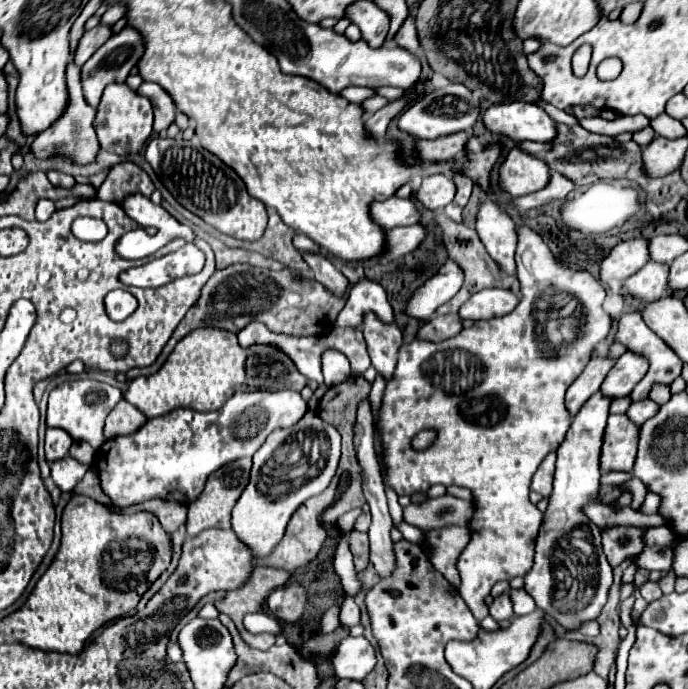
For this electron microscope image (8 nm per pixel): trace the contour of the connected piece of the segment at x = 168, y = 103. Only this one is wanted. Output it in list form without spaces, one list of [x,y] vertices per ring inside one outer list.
[[[142,83],[136,89],[136,93],[150,99],[150,103],[154,107],[154,131],[156,133],[162,133],[174,121],[174,115],[176,115],[174,101],[156,83]]]

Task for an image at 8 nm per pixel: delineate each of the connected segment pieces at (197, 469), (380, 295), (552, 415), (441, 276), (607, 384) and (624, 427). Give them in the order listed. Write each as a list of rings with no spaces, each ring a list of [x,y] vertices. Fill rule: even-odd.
[[[238,391],[222,409],[212,413],[174,409],[162,417],[148,419],[148,423],[138,431],[108,439],[101,446],[98,469],[102,489],[118,507],[150,499],[176,501],[182,505],[192,503],[202,493],[212,471],[236,459],[252,457],[268,433],[278,427],[296,425],[306,411],[308,405],[296,391]]]
[[[360,279],[352,287],[348,301],[338,314],[334,325],[335,327],[360,327],[362,315],[368,311],[376,313],[378,319],[382,319],[384,323],[394,321],[392,307],[386,299],[386,291],[382,289],[382,285],[370,279]]]
[[[526,225],[518,227],[518,249],[516,249],[516,267],[518,281],[522,287],[522,297],[516,309],[504,317],[482,319],[472,327],[462,329],[458,335],[432,343],[414,339],[404,343],[398,351],[398,365],[388,379],[382,405],[378,411],[376,431],[382,445],[382,467],[384,467],[384,485],[392,487],[398,495],[426,493],[432,485],[460,485],[472,489],[474,493],[474,517],[470,521],[472,539],[458,557],[458,573],[462,577],[460,595],[470,607],[472,615],[482,621],[488,617],[486,597],[496,581],[512,579],[516,575],[524,577],[534,559],[534,543],[538,527],[542,523],[542,513],[536,505],[530,503],[530,479],[542,459],[556,451],[564,441],[564,435],[570,427],[570,413],[564,407],[564,393],[570,383],[584,371],[590,361],[590,351],[598,341],[602,341],[610,331],[610,315],[604,313],[602,301],[606,291],[598,279],[588,271],[572,271],[562,267],[542,237]],[[544,289],[568,289],[568,293],[580,299],[582,305],[582,325],[576,331],[576,339],[568,345],[556,349],[550,341],[542,341],[536,333],[534,303],[544,293]],[[422,429],[436,429],[436,441],[424,449],[412,449],[412,437]]]
[[[448,259],[440,267],[440,271],[434,277],[430,277],[420,289],[416,289],[416,293],[410,297],[410,301],[406,303],[406,315],[418,321],[430,319],[436,307],[444,305],[458,293],[462,283],[464,283],[462,269],[456,263],[450,263]]]
[[[626,351],[622,357],[616,359],[614,367],[608,371],[600,391],[602,395],[608,395],[610,399],[626,397],[630,395],[634,385],[642,379],[642,375],[646,375],[646,371],[648,371],[646,359]]]
[[[610,415],[604,431],[604,445],[600,455],[600,469],[632,473],[638,445],[638,425],[626,415]]]

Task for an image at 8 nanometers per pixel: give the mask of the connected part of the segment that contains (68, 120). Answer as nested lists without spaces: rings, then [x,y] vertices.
[[[74,63],[68,65],[66,71],[66,83],[68,83],[68,107],[66,113],[44,133],[36,135],[36,139],[30,145],[30,151],[34,157],[38,159],[50,159],[50,157],[64,157],[68,161],[72,161],[74,165],[90,165],[96,161],[98,157],[98,139],[94,133],[94,115],[96,109],[90,107],[84,99],[82,99],[82,91],[80,91],[80,67],[76,67]]]

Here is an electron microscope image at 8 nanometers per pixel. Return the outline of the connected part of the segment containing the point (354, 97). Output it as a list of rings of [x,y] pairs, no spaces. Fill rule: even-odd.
[[[346,87],[346,89],[340,91],[340,95],[342,95],[344,99],[348,99],[348,101],[352,101],[352,103],[360,103],[360,101],[364,101],[366,97],[372,97],[374,91],[372,91],[372,89],[364,89],[364,87]]]

